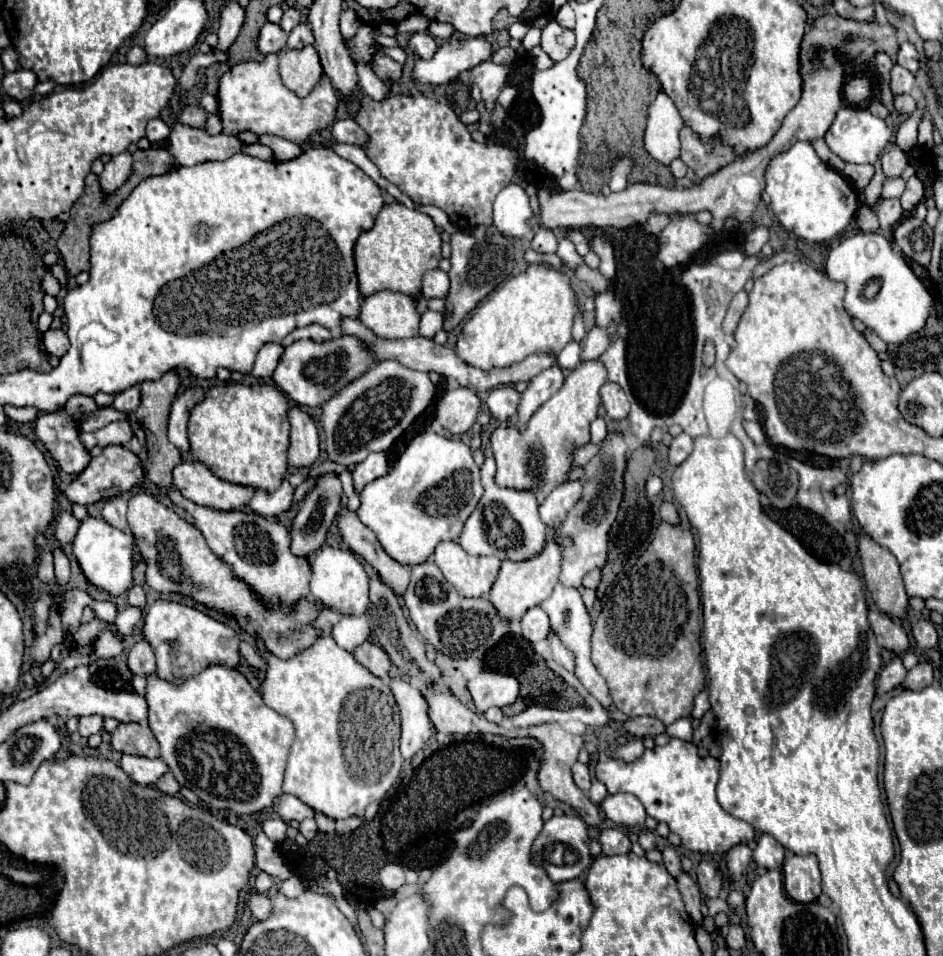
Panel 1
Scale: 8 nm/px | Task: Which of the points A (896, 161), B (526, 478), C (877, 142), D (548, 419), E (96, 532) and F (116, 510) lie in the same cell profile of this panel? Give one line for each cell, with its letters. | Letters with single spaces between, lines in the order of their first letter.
A
B D
C
E
F

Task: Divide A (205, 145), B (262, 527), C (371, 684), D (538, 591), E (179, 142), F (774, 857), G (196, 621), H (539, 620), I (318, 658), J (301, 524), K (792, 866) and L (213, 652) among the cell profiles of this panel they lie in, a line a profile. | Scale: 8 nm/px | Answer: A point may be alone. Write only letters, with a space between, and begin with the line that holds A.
A E
B
C I
D
F
G L
H
J
K

